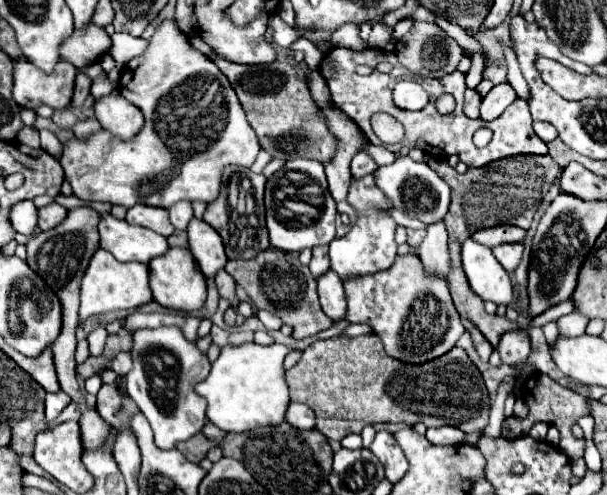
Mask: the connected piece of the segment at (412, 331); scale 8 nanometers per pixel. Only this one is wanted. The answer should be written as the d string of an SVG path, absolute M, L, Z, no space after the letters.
M415 254L397 256L391 268L345 282L347 320L369 324L375 330L375 334L383 340L389 356L395 356L403 362L415 362L415 364L433 360L449 352L451 346L455 346L455 342L459 340L459 316L455 314L455 310L443 312L443 284L445 282L441 280L427 280L423 276L423 266L419 264L419 258Z

